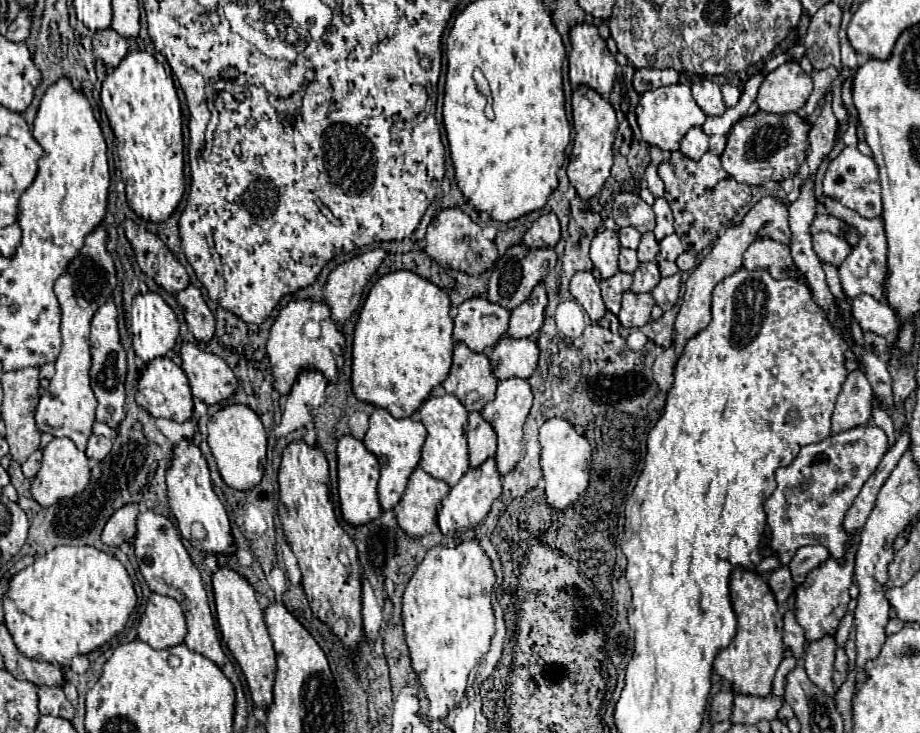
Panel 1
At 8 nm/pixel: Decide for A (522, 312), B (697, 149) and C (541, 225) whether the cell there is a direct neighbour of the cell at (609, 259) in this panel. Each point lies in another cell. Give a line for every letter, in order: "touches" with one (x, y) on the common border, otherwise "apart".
A: apart
B: apart
C: apart

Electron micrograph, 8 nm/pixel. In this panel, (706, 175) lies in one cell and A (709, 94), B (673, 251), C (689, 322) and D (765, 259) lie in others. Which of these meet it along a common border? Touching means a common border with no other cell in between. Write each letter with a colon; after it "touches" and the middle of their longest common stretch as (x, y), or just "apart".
A: apart
B: touches (680, 240)
C: touches (717, 235)
D: apart

